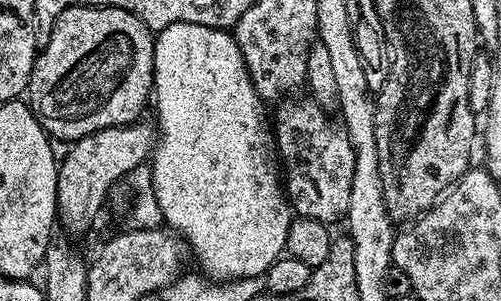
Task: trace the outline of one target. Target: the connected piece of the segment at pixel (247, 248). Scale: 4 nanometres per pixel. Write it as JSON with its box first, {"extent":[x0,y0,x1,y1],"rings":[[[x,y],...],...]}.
{"extent":[150,23,294,281],"rings":[[[196,23],[169,24],[157,30],[154,38],[154,104],[158,113],[156,120],[155,149],[150,159],[153,189],[161,209],[163,222],[178,233],[190,247],[200,265],[199,270],[216,281],[234,280],[248,276],[264,275],[272,262],[283,256],[287,243],[288,227],[294,218],[292,207],[285,194],[280,174],[280,159],[277,155],[277,142],[264,115],[265,102],[255,90],[246,65],[242,64],[242,56],[238,44],[226,29],[212,28],[210,25]]]}

